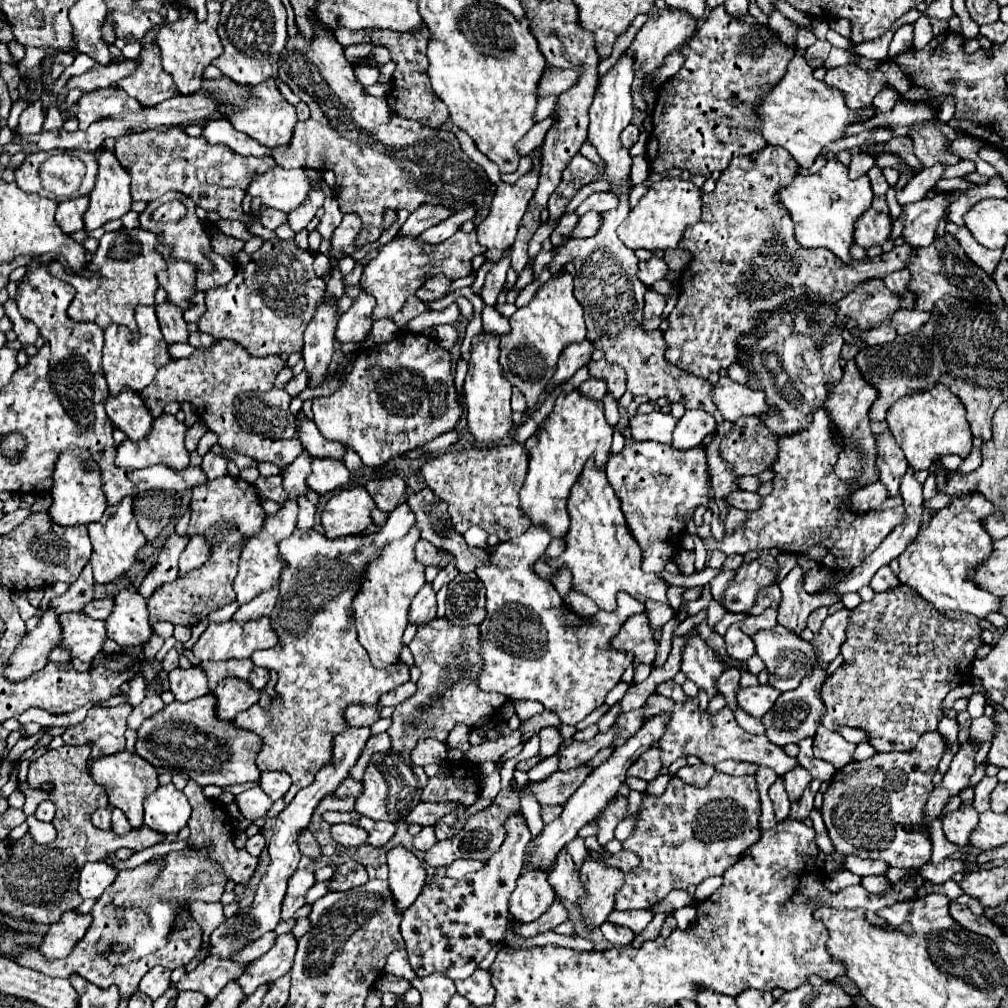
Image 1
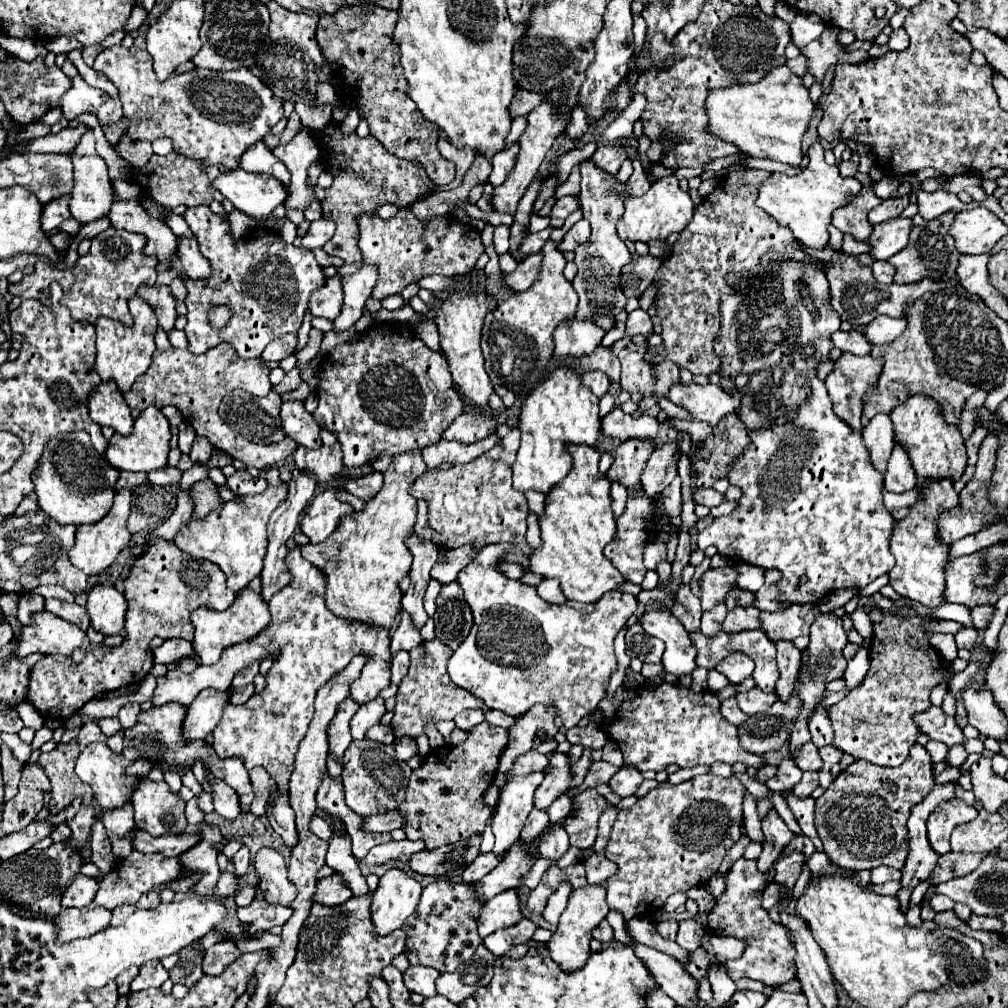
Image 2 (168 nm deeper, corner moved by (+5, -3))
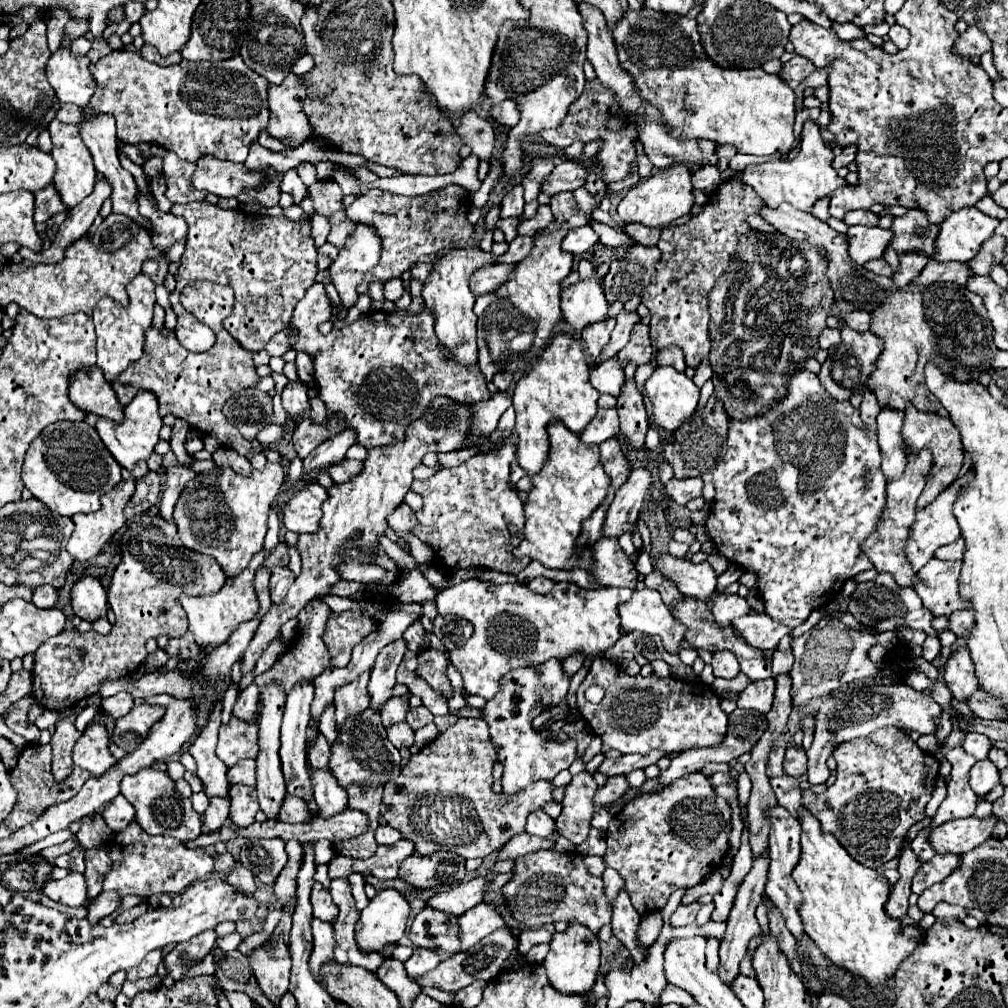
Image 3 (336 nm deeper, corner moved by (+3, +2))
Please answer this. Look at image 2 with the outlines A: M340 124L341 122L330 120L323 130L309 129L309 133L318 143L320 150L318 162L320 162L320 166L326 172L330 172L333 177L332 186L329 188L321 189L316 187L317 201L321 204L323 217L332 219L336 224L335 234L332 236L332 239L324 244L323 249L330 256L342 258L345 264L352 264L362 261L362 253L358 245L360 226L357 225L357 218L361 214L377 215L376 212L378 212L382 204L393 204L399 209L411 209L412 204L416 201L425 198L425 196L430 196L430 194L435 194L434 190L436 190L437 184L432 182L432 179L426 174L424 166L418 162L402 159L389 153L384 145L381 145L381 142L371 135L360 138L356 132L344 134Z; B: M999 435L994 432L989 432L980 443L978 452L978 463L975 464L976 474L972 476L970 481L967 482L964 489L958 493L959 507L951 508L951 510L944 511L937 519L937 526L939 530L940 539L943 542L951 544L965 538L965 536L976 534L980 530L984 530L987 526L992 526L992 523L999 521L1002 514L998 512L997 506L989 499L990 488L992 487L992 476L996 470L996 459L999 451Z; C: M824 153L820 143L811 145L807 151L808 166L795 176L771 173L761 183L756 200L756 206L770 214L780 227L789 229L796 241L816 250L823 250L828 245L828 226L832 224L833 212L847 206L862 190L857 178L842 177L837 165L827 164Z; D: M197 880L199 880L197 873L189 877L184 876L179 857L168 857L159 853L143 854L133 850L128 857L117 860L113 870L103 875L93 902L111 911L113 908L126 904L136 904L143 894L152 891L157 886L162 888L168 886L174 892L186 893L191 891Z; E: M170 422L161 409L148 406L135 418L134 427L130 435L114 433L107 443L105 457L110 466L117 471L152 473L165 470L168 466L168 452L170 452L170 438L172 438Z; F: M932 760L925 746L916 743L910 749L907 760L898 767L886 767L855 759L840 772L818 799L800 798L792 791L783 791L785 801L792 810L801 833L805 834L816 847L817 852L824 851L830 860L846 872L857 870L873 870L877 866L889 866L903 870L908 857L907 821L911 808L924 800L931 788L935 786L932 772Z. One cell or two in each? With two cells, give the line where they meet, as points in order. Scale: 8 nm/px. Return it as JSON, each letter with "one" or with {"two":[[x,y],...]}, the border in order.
{"A":"one","B":"one","C":"one","D":"one","E":"one","F":{"two":[[816,799],[814,803],[814,827],[817,836],[822,842],[823,850]]}}

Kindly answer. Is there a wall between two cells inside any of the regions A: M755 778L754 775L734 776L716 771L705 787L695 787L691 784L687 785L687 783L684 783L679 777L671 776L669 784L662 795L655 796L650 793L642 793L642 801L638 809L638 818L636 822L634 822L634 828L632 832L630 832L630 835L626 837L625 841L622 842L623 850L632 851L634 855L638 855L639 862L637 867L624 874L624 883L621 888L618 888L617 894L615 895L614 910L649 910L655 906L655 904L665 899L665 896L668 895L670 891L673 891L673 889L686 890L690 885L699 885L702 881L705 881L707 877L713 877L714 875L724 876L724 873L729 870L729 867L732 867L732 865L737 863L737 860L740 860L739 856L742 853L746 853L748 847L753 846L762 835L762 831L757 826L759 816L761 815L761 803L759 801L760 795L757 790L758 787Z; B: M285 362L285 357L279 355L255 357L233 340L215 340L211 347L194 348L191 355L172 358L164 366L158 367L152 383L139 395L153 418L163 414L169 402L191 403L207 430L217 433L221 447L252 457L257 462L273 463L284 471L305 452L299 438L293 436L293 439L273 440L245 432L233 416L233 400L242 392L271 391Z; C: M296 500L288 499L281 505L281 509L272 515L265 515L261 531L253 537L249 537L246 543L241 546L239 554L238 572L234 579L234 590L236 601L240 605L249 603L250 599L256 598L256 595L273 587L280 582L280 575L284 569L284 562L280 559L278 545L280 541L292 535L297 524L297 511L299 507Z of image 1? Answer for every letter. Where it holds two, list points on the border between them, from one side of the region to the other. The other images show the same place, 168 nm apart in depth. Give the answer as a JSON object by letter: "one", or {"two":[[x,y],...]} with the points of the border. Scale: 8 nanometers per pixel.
{"A":"one","B":"one","C":"one"}

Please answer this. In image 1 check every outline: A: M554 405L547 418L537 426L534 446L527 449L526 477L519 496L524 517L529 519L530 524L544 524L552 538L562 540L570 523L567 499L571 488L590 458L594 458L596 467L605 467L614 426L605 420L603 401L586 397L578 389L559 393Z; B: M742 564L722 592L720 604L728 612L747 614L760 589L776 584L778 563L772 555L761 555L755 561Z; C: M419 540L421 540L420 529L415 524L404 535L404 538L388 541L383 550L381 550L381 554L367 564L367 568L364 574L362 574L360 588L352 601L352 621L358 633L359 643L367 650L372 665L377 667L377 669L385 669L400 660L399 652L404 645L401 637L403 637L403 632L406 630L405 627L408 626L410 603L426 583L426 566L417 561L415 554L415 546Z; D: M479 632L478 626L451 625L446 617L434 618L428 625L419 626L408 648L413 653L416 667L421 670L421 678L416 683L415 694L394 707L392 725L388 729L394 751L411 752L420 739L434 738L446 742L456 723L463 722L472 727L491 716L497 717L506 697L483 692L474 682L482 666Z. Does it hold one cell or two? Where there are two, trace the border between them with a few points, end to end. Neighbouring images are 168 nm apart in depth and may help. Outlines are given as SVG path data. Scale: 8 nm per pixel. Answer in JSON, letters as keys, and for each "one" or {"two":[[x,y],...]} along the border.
{"A":"one","B":"one","C":"one","D":"one"}

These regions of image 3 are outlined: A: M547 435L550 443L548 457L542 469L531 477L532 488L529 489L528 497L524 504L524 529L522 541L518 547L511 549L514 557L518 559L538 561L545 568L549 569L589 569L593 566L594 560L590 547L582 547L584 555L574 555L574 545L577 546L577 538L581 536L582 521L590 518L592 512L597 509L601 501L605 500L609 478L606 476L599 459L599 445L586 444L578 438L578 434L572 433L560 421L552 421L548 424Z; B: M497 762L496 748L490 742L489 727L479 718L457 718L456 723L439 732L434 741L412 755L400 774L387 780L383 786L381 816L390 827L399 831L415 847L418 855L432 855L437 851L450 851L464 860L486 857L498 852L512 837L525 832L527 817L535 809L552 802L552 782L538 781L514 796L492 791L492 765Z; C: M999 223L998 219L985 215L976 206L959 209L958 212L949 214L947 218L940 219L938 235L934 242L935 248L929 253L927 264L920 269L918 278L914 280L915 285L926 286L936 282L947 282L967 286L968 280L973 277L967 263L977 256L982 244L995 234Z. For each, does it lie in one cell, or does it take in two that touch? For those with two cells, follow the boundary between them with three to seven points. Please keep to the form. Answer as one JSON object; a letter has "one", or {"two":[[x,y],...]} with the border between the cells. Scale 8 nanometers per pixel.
{"A":"one","B":"one","C":{"two":[[929,257],[938,261],[955,260],[966,264]]}}

